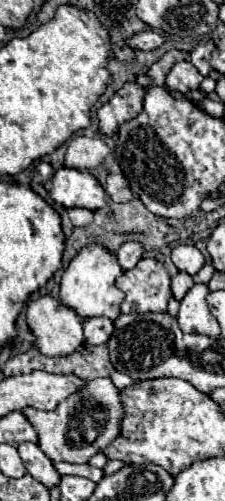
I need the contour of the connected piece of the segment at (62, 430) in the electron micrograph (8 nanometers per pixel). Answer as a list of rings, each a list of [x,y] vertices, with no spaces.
[[[94,378],[86,380],[84,388],[62,400],[56,410],[46,412],[28,406],[22,412],[34,424],[40,438],[38,446],[50,460],[86,464],[90,456],[98,454],[106,444],[110,444],[110,440],[114,440],[114,436],[118,436],[118,424],[122,420],[120,390],[110,378]]]

